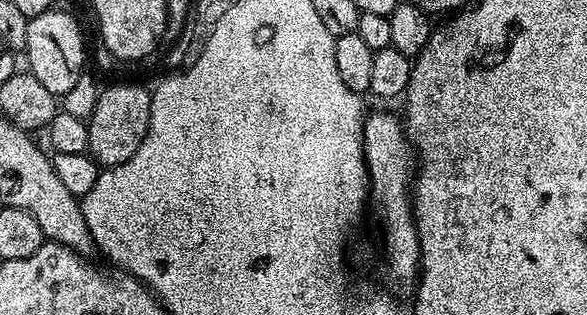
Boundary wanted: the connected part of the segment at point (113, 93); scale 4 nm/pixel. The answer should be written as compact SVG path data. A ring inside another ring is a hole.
M115 84L112 88L104 87L97 98L97 106L91 119L87 121L87 152L103 168L112 168L123 164L133 154L149 130L151 113L151 92L139 84Z

